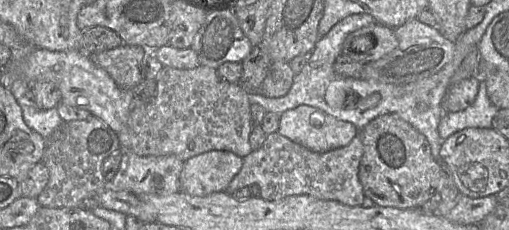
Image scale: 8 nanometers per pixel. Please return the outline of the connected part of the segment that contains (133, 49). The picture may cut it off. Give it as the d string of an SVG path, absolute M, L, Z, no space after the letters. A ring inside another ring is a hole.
M123 44L93 53L90 58L124 90L131 90L145 79L145 49L141 46Z

